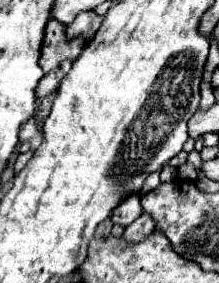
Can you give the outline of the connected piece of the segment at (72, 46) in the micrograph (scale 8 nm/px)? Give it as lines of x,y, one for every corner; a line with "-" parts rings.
55,18
49,20
49,24
45,28
45,40
43,40
43,50
41,50
41,60
39,60
43,72
57,70
61,60
65,60
65,58
77,60
85,42
87,40
81,40
81,36
75,36
73,40
69,40
65,36
65,24
57,22

